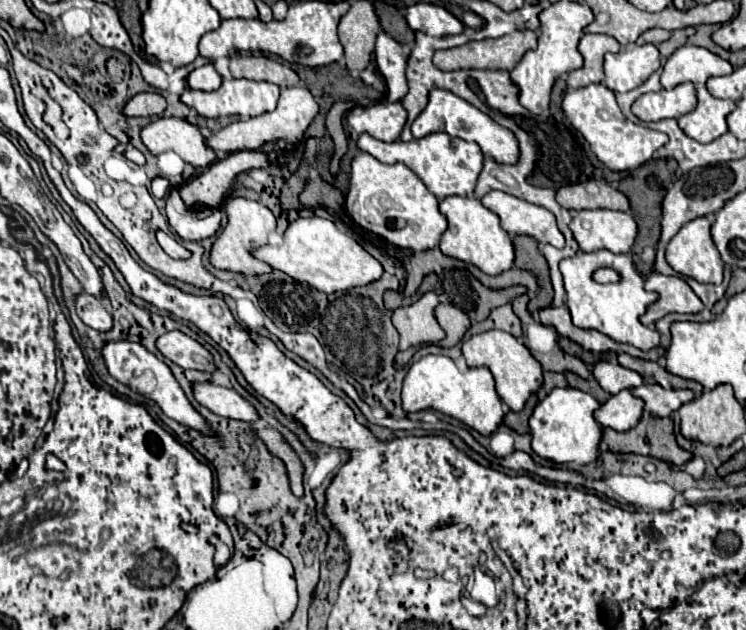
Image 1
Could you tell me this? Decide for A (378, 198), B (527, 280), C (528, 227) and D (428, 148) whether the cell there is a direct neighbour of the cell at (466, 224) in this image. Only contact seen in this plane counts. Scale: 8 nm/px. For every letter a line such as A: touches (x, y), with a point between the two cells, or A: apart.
A: touches (446, 222)
B: touches (498, 273)
C: touches (496, 214)
D: touches (457, 195)

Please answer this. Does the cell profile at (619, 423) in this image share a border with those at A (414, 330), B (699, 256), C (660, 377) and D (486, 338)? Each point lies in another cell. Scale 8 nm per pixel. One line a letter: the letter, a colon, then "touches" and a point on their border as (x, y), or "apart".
A: apart
B: apart
C: apart
D: apart

